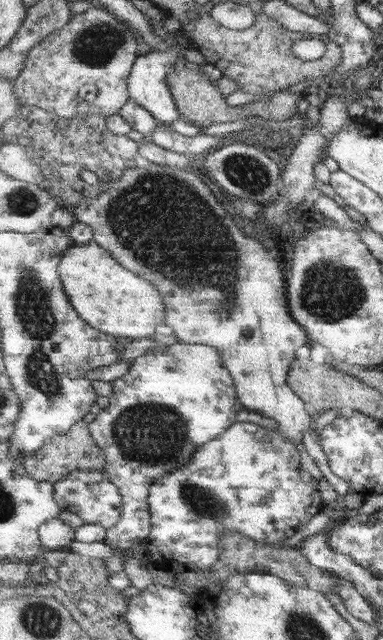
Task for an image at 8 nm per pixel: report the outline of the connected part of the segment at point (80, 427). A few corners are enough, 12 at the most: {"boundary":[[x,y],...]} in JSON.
{"boundary":[[76,423],[22,459],[33,479],[54,484],[74,469],[104,472],[106,453]]}

